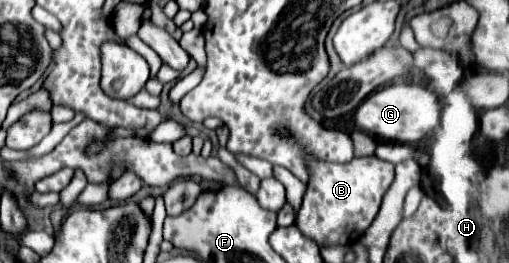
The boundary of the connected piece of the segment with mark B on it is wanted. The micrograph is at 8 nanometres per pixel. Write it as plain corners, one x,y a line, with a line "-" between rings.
376,155
356,157
350,163
318,163
312,161
312,177
308,181
308,191
302,201
300,217
296,217
298,229
312,237
320,247
336,243
354,243
372,225
380,211
382,197
394,183
394,165
378,159

